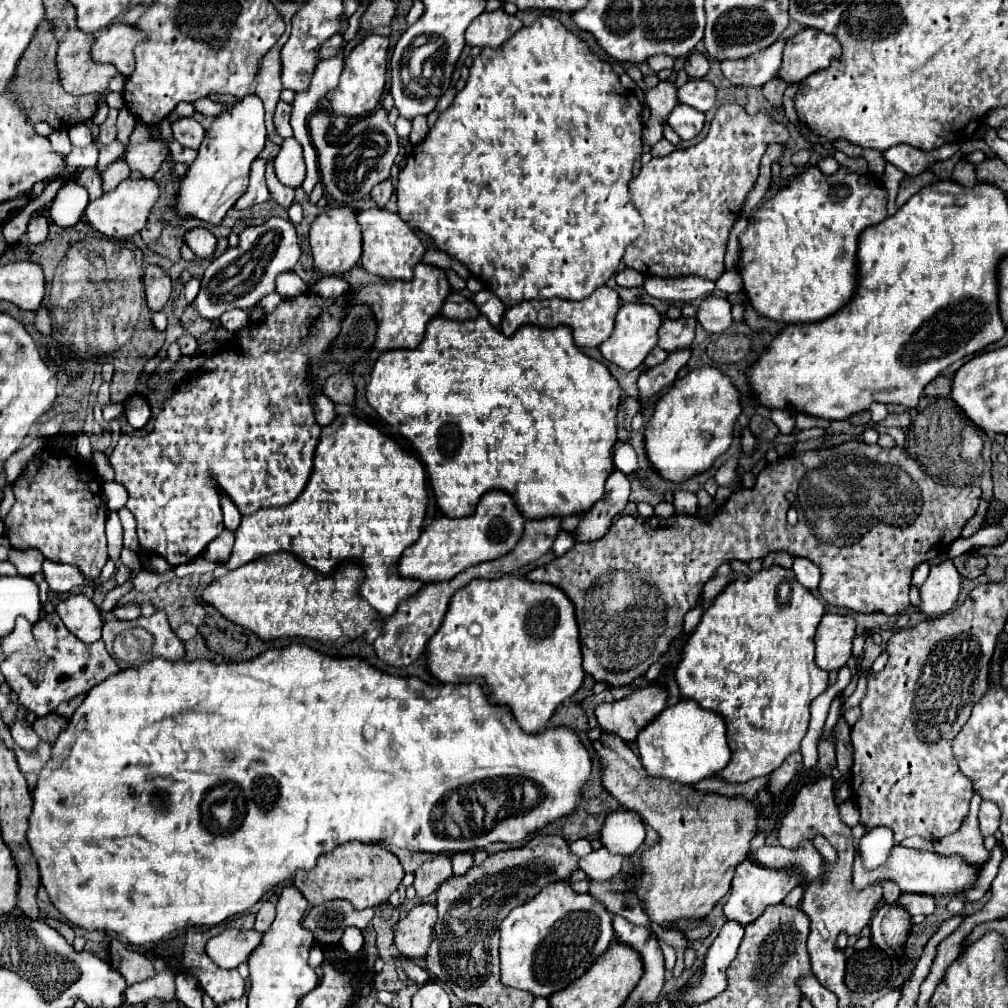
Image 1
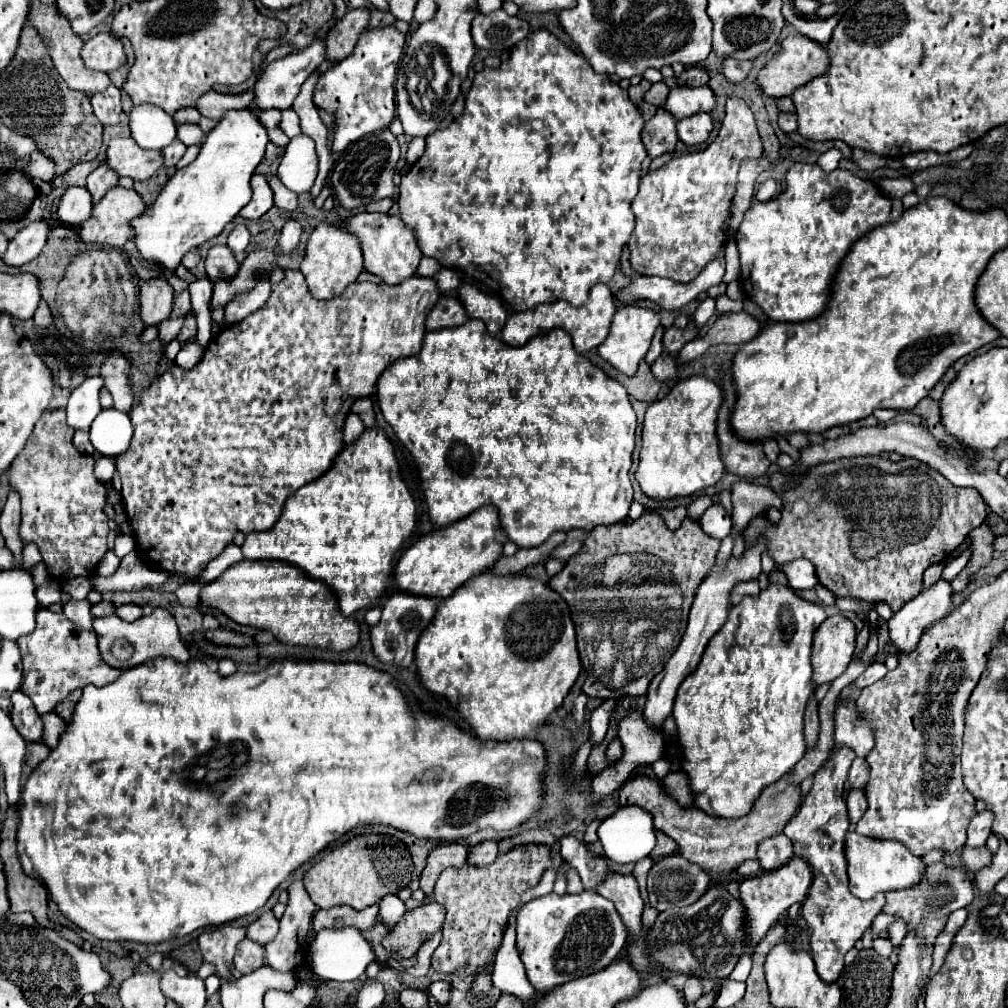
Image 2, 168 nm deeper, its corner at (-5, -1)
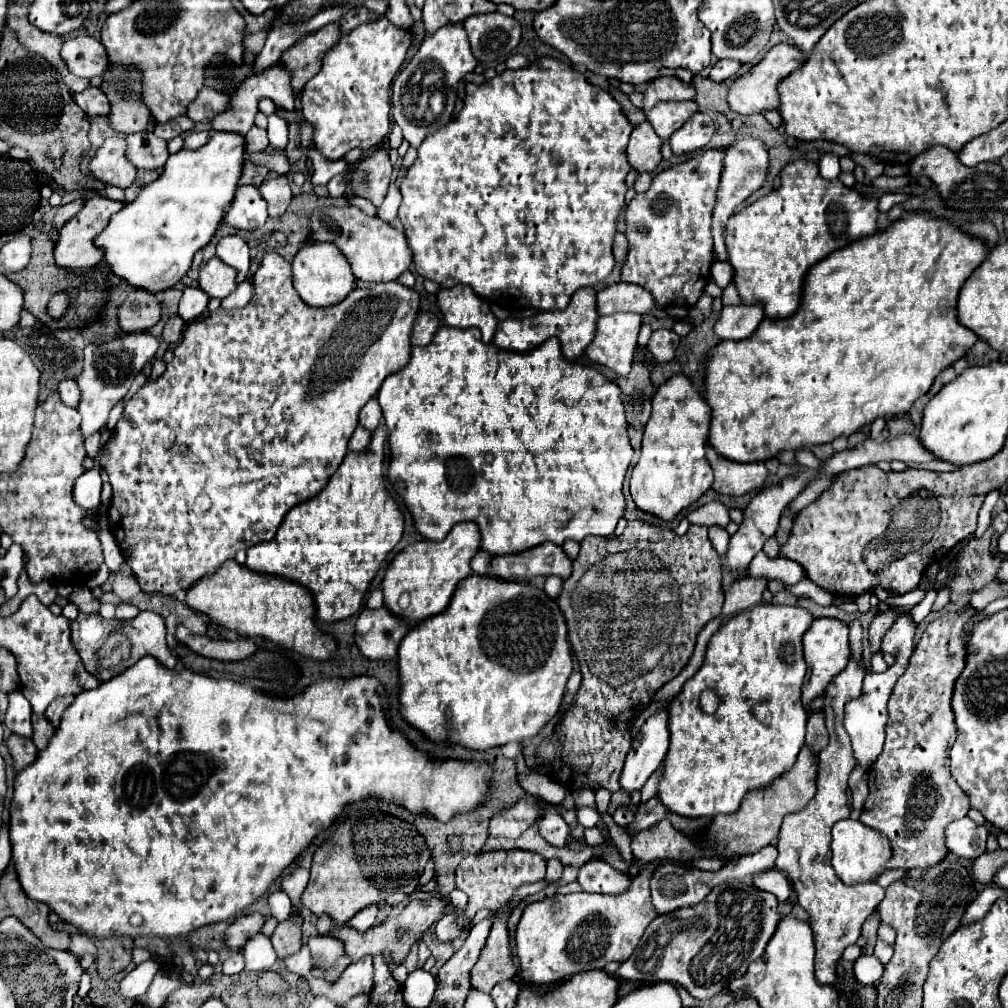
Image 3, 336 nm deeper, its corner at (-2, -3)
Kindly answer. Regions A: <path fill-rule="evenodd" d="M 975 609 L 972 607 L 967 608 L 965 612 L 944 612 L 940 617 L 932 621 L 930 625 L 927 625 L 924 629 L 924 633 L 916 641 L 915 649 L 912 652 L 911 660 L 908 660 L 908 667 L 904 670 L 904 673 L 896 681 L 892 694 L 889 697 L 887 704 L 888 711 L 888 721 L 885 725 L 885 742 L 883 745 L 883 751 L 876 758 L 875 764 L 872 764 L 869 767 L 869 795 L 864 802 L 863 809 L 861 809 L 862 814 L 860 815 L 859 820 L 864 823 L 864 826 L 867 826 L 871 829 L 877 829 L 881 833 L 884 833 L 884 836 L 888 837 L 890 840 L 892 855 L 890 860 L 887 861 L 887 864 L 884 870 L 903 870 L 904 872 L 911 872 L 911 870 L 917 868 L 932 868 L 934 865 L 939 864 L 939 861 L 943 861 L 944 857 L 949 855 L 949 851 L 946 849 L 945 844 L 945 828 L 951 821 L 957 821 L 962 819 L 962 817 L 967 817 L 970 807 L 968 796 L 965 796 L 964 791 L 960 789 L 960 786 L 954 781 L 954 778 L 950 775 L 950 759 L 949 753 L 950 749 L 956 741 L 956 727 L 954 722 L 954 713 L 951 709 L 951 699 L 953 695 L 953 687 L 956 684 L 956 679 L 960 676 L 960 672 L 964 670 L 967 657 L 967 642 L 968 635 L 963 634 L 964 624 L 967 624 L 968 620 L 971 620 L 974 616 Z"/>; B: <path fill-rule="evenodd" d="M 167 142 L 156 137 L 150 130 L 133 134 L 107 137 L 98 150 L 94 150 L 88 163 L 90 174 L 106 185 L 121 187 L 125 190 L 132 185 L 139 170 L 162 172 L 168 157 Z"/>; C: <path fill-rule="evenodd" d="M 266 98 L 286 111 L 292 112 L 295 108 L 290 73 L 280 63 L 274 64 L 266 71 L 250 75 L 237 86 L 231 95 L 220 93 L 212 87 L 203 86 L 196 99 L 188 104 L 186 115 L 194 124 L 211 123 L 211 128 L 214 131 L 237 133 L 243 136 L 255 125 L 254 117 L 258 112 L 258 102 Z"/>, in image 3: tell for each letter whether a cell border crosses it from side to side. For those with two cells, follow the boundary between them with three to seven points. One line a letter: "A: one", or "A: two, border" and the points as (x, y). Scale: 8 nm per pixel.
A: one
B: two, border (124, 135), (124, 154), (137, 171)
C: two, border (230, 95), (227, 106), (209, 122)

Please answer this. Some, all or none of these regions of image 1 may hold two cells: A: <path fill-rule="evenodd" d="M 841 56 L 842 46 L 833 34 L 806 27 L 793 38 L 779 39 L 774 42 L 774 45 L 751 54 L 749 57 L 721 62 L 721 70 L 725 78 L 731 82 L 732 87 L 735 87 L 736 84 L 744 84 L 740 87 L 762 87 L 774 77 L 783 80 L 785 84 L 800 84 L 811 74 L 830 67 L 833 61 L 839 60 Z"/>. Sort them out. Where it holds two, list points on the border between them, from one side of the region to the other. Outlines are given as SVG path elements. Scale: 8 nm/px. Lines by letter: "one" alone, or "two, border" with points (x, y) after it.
A: two, border (787, 40), (782, 50), (777, 76)

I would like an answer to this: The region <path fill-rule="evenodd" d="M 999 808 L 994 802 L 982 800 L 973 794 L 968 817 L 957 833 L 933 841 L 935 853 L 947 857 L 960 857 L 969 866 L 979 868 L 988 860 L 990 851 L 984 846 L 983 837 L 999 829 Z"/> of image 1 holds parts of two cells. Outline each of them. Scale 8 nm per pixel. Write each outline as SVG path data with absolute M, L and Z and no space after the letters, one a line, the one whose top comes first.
M973 794L968 817L957 833L933 841L935 853L947 857L960 857L969 866L979 868L988 860L990 851L984 846L983 836L980 834L978 813L982 802L979 794Z
M983 800L979 806L978 822L980 834L991 836L999 829L999 808L994 802Z

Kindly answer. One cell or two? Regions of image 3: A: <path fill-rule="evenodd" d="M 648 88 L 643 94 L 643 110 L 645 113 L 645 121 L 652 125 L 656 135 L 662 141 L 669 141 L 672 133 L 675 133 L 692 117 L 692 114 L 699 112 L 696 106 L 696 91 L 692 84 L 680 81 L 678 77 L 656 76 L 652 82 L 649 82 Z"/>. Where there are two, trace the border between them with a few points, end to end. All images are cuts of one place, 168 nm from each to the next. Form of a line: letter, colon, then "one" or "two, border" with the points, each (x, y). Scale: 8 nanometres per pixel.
A: two, border (692, 100), (661, 101), (644, 110)

